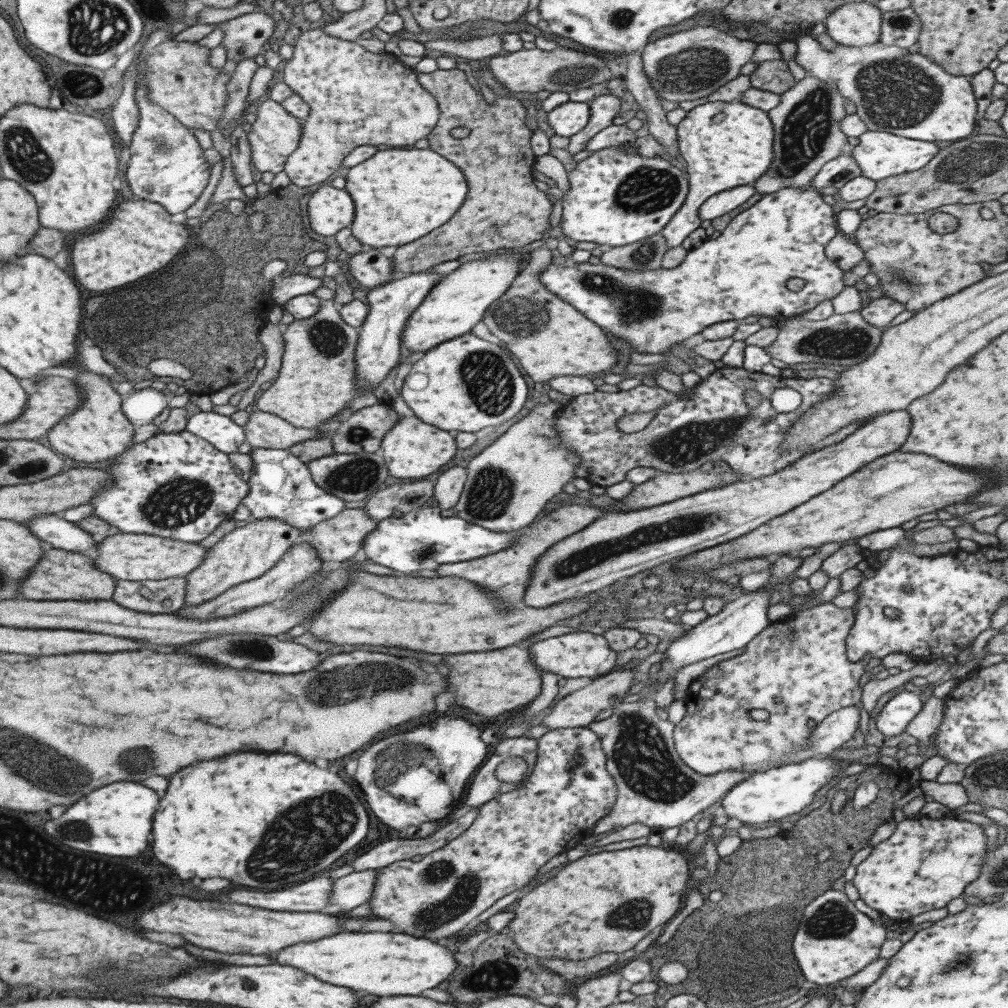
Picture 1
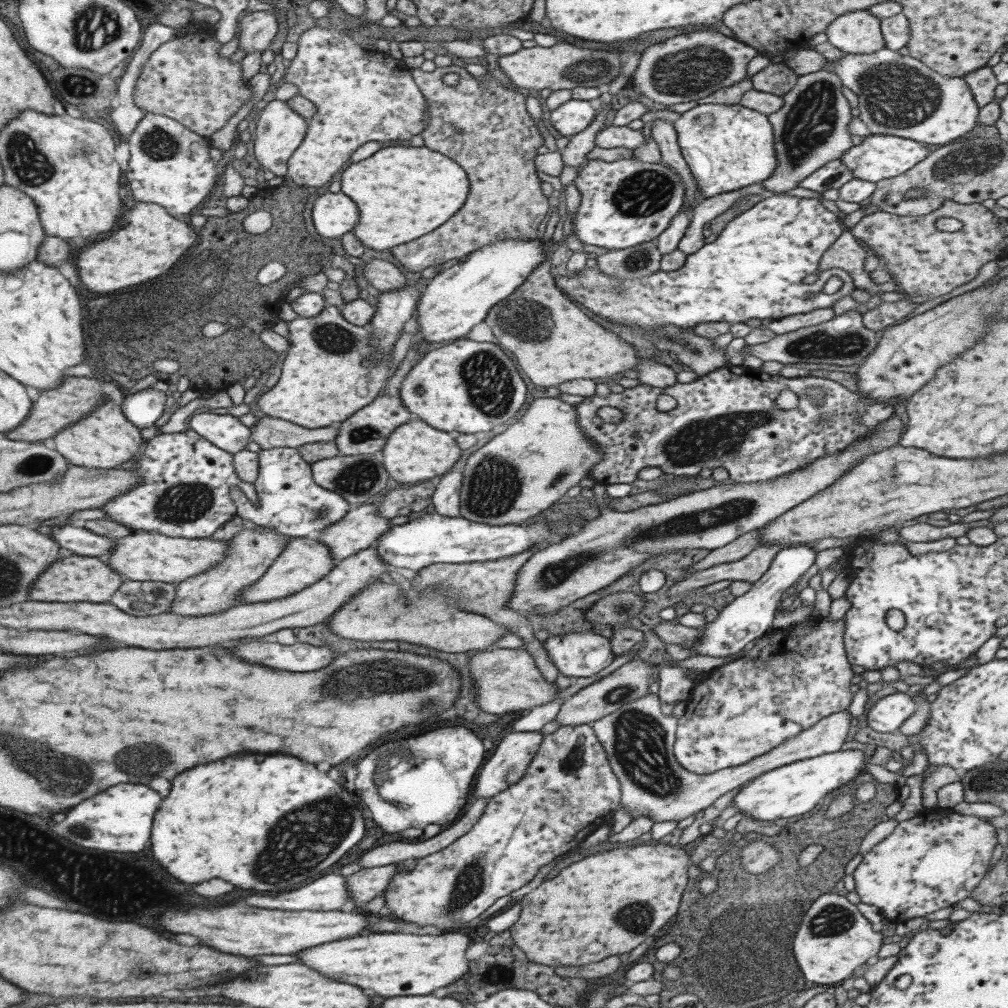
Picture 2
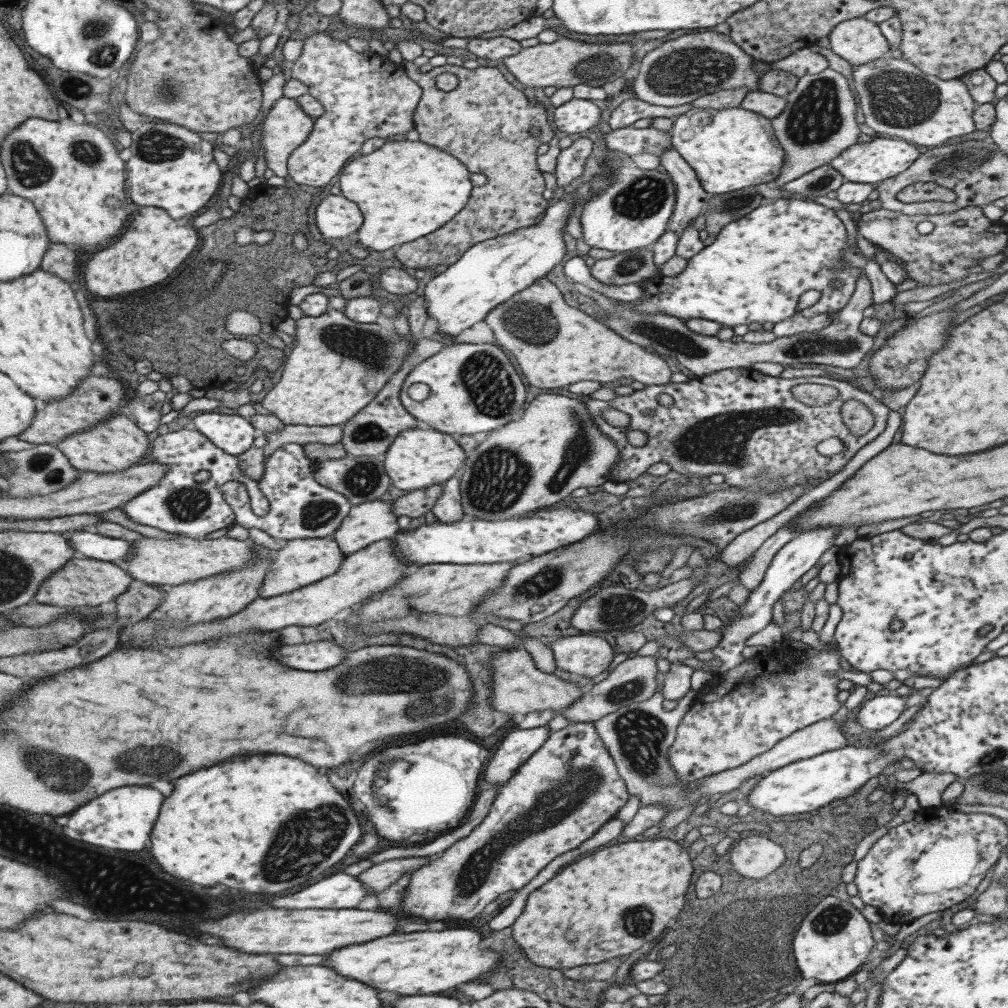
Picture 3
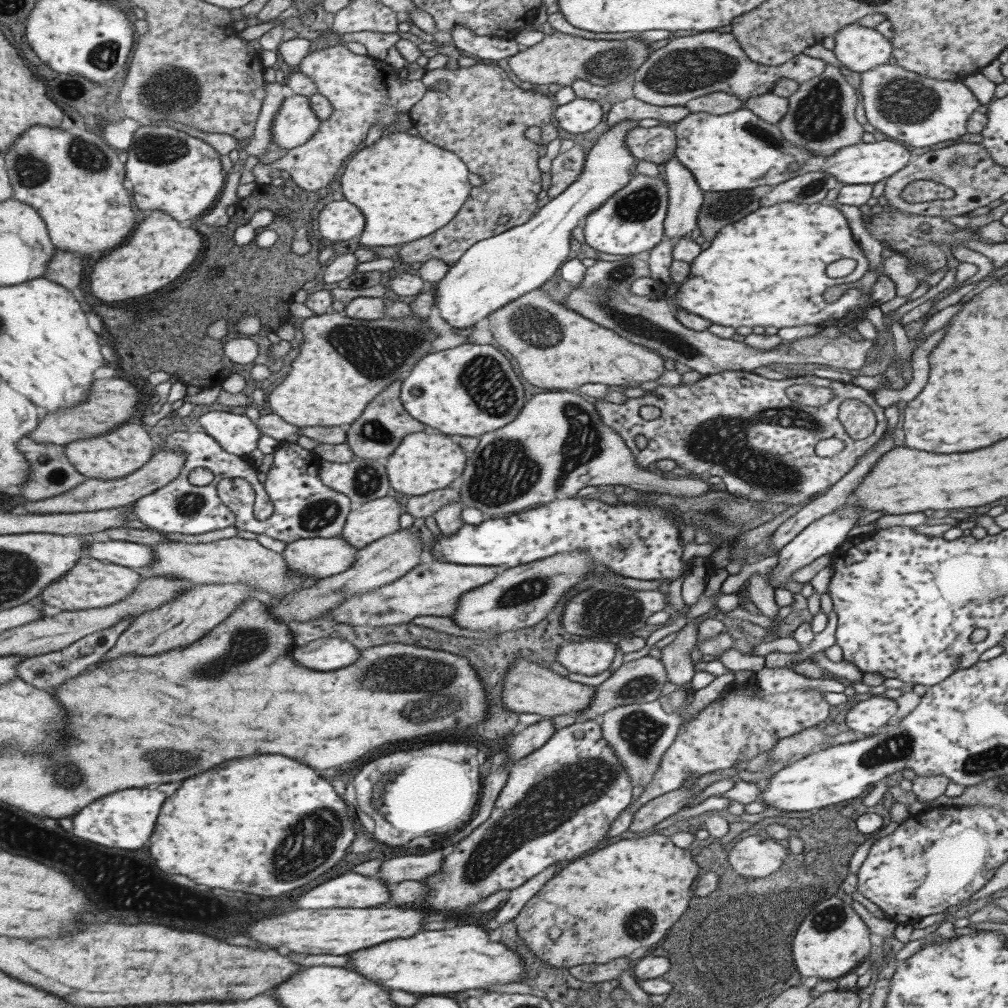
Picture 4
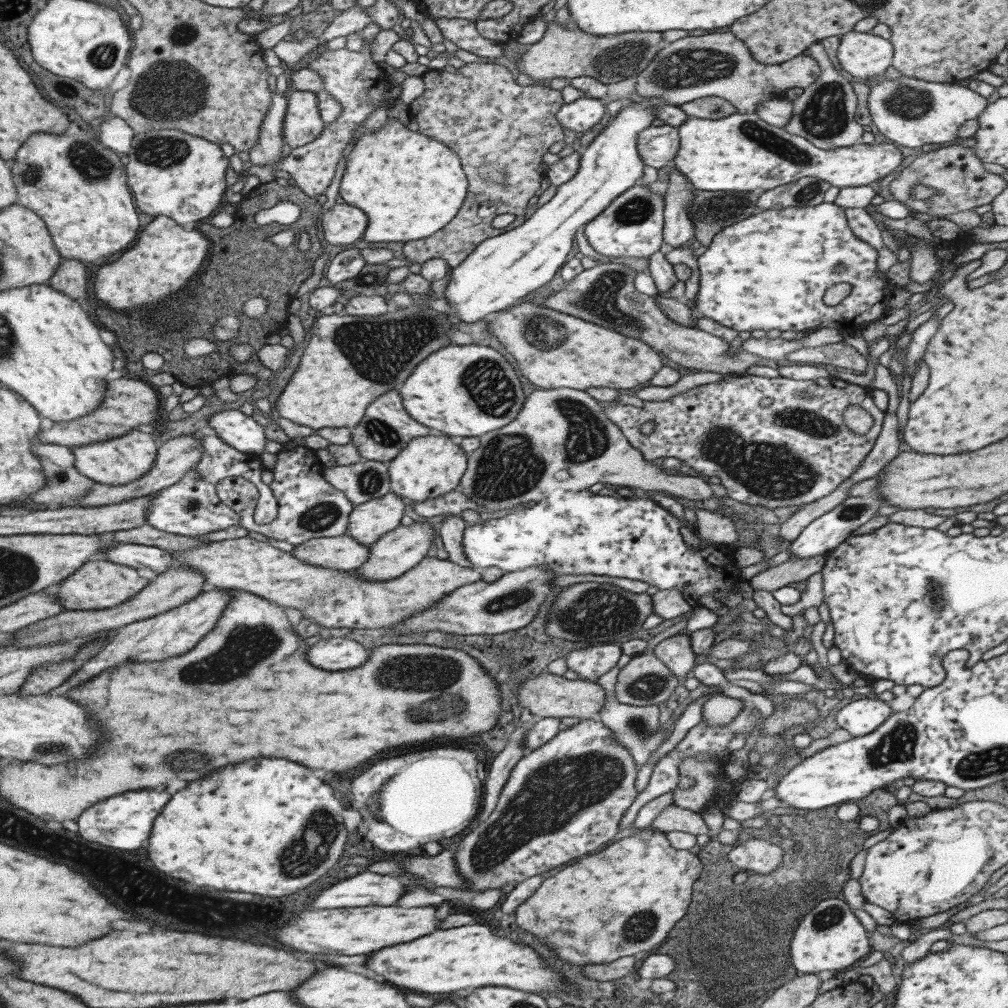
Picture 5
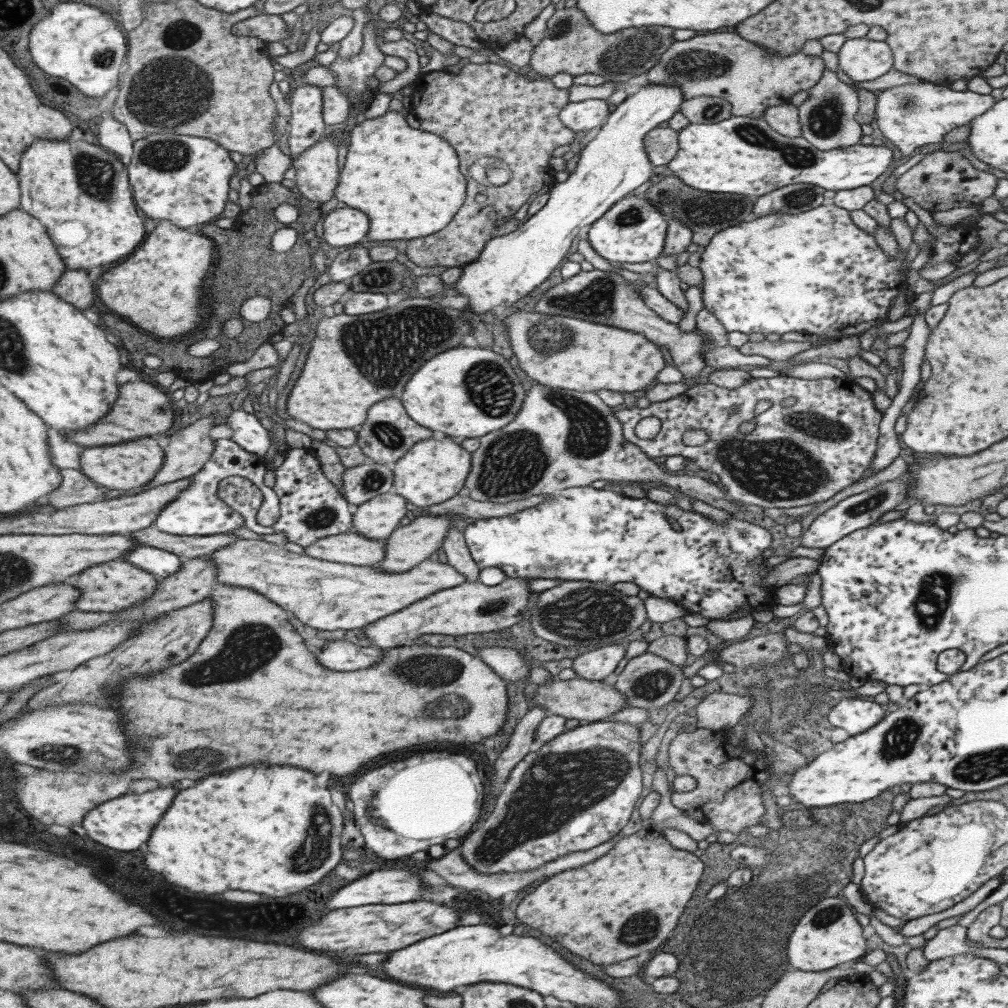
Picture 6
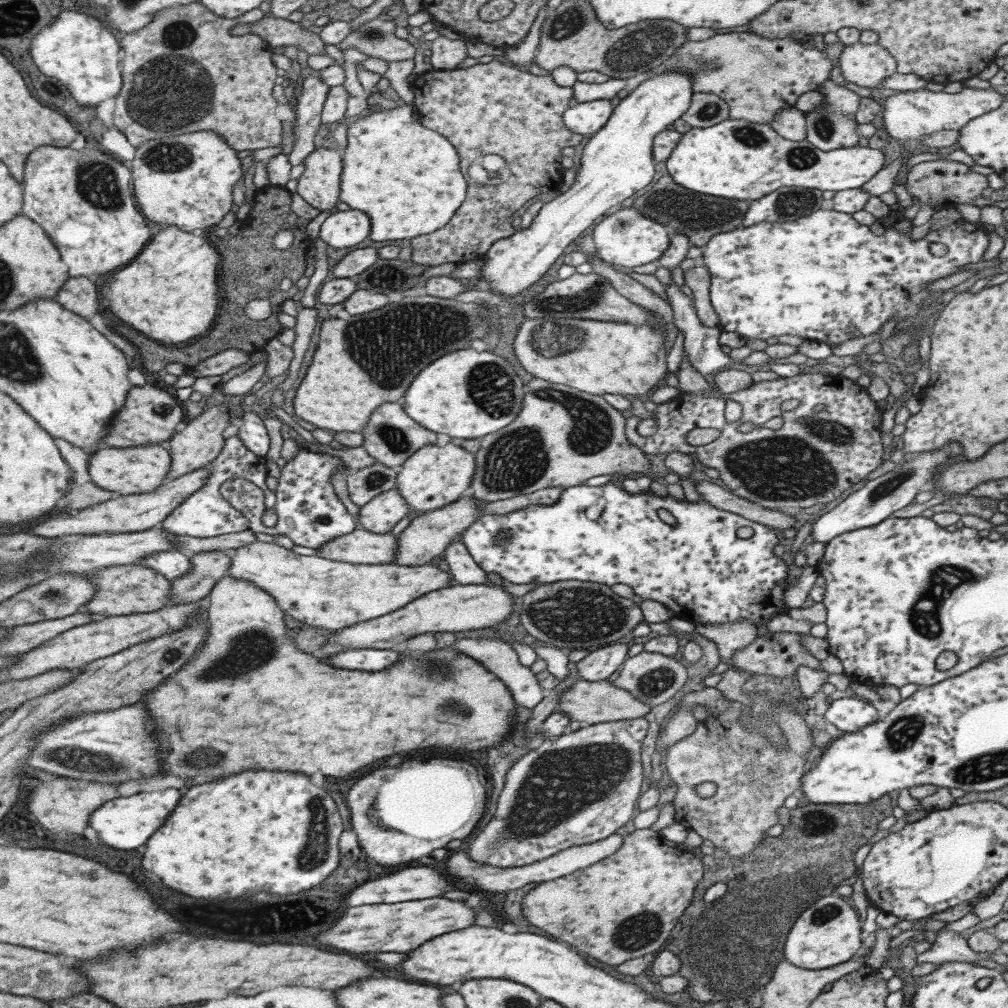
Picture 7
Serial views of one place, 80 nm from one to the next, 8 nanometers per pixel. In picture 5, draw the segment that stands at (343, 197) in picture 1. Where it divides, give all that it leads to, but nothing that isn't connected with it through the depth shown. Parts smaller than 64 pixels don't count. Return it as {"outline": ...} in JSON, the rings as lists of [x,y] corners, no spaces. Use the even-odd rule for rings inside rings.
{"outline":[[[335,203],[322,217],[322,242],[329,246],[351,244],[361,239],[365,224],[367,224],[367,220],[361,210],[347,206],[347,204]]]}

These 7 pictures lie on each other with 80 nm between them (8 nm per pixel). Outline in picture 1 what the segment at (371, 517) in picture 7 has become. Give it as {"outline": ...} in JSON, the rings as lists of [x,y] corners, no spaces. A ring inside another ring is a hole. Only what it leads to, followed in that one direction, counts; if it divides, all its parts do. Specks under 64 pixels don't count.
{"outline":[[[344,508],[333,518],[312,526],[309,530],[311,541],[306,543],[317,551],[321,560],[348,561],[361,553],[364,538],[377,523],[363,509]]]}

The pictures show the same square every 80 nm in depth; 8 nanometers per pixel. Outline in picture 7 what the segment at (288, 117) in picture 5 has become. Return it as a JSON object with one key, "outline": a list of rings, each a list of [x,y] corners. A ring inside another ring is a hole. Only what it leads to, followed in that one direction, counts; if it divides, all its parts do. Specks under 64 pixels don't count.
{"outline":[[[309,75],[302,82],[299,96],[294,105],[295,141],[286,157],[290,166],[302,164],[304,158],[313,150],[313,136],[320,132],[320,112],[329,87],[317,76]]]}

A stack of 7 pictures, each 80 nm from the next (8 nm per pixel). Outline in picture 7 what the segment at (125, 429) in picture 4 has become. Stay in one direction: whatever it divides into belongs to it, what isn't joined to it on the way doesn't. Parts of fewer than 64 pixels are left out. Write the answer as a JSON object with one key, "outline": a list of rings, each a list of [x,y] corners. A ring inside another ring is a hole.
{"outline":[[[157,444],[145,446],[129,446],[127,448],[103,446],[99,452],[91,454],[89,474],[92,481],[104,488],[117,492],[122,496],[127,494],[143,494],[152,492],[169,478],[170,452]]]}

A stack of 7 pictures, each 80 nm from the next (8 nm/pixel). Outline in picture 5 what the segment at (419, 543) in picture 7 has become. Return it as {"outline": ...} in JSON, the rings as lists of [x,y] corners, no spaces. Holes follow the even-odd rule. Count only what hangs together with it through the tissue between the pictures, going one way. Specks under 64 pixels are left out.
{"outline":[[[429,520],[413,522],[408,526],[396,526],[370,545],[368,560],[354,569],[353,572],[368,581],[389,580],[401,576],[427,554],[429,544],[435,538],[434,529],[438,532],[438,525],[430,523]]]}

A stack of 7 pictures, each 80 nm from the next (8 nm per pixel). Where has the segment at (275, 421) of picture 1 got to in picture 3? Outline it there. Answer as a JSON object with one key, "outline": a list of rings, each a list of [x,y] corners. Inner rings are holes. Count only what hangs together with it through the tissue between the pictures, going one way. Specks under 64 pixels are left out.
{"outline":[[[284,424],[281,430],[265,432],[266,445],[261,448],[262,455],[267,458],[278,446],[284,444],[307,443],[333,444],[339,443],[342,437],[342,425],[333,426],[303,426],[299,424]]]}

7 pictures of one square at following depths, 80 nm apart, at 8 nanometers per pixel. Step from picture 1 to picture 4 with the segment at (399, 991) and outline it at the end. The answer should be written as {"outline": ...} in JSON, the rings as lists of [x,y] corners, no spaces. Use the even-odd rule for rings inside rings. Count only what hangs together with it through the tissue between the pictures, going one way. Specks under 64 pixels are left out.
{"outline":[[[455,924],[440,930],[423,930],[411,938],[397,938],[391,942],[381,942],[377,946],[357,950],[351,956],[351,964],[357,968],[359,974],[373,980],[383,988],[395,988],[411,994],[445,994],[445,992],[459,992],[469,988],[486,988],[491,984],[517,983],[522,977],[522,958],[514,950],[503,946],[496,940],[488,938],[488,933],[477,926]]]}

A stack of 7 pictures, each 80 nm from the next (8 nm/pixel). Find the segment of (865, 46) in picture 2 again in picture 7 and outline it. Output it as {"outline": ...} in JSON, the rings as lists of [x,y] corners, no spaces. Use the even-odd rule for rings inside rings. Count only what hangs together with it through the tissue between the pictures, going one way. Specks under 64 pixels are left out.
{"outline":[[[856,42],[845,45],[841,51],[838,60],[838,67],[841,70],[841,76],[847,82],[863,88],[878,88],[888,76],[896,72],[896,62],[882,46],[876,42],[873,44],[861,44]]]}

